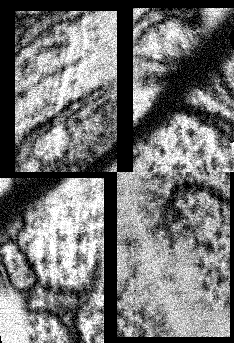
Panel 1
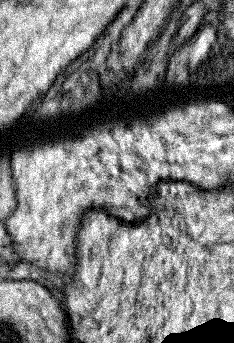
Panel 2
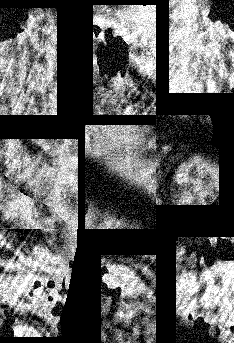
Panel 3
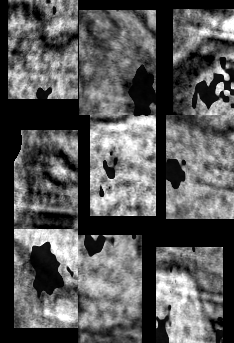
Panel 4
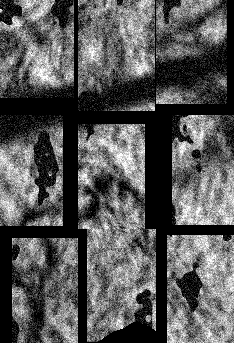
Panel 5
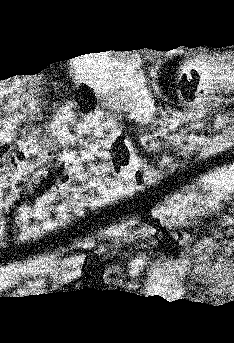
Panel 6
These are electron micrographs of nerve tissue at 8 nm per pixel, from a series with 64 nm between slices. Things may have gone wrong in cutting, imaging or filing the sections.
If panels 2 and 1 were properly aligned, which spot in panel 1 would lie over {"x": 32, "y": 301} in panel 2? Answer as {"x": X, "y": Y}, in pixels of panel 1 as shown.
{"x": 47, "y": 336}

